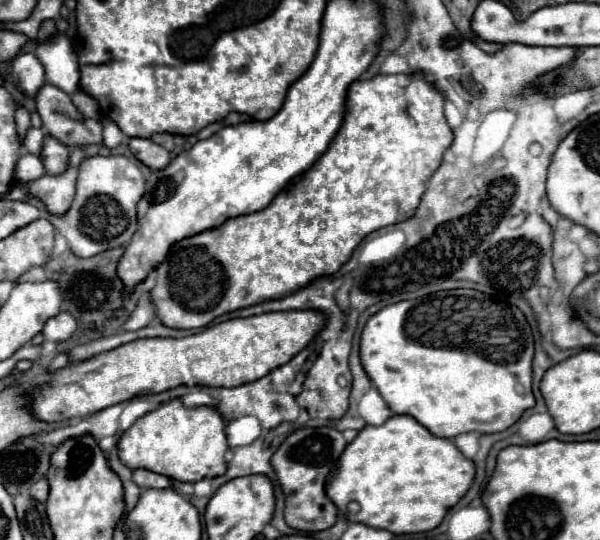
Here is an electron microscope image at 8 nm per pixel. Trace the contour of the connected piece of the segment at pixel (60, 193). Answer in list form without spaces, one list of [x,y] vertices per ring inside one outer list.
[[[72,146],[66,170],[56,176],[44,174],[44,176],[28,182],[26,184],[28,194],[42,200],[48,206],[48,212],[64,214],[74,200],[76,174],[78,174],[78,168],[84,158],[86,158],[86,146]]]

